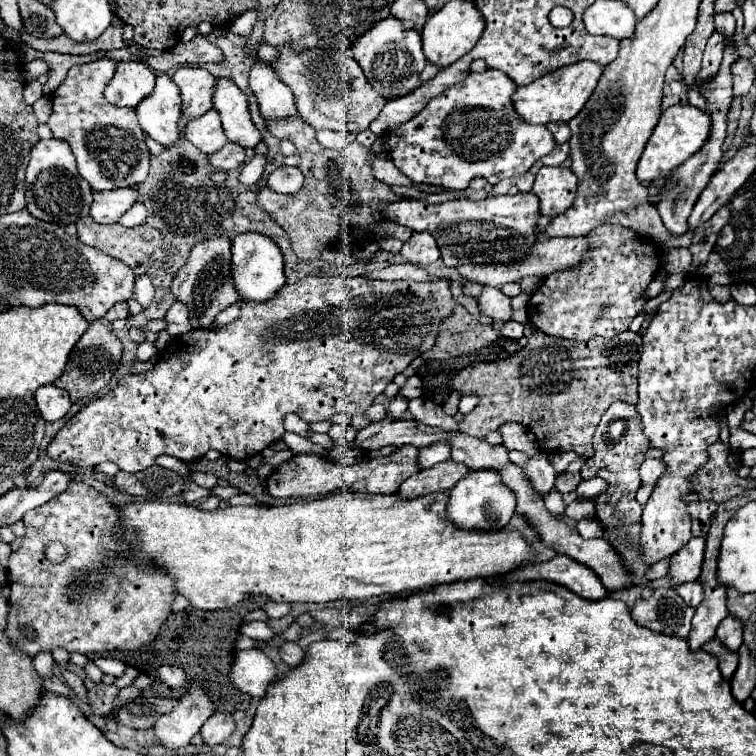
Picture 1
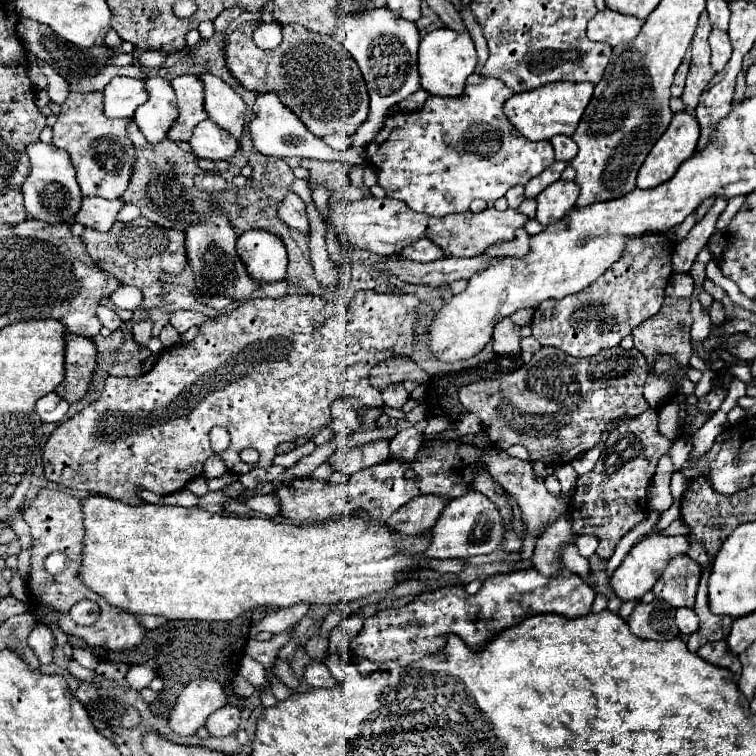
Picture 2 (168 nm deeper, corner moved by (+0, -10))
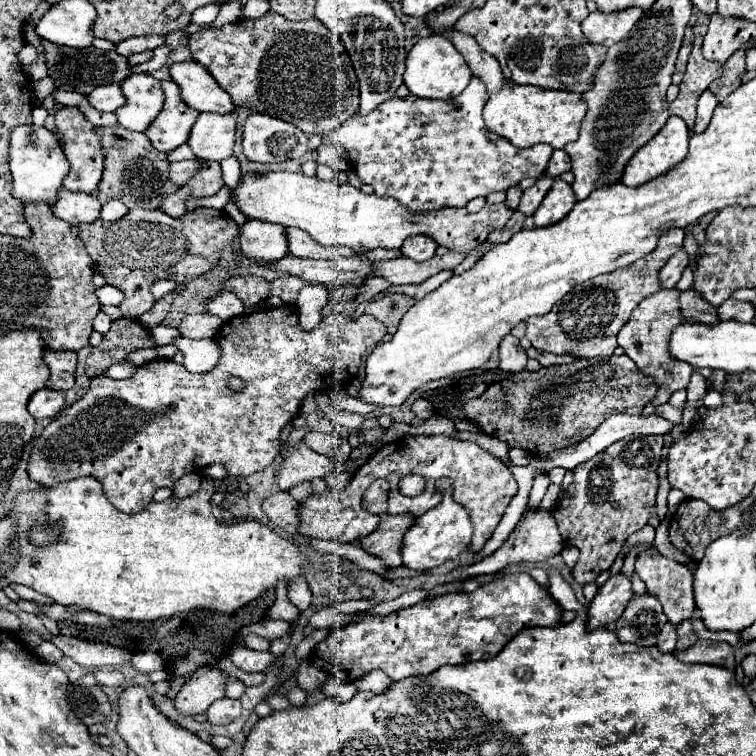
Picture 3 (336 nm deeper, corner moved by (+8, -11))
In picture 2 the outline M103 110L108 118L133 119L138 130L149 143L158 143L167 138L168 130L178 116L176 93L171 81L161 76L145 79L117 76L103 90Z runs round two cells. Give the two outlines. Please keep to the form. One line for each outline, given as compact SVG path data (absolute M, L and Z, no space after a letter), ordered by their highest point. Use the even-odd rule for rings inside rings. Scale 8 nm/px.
M117 76L103 90L103 110L108 118L133 119L136 108L148 100L145 79Z
M151 76L145 78L144 88L148 92L148 100L140 107L136 108L133 122L136 122L138 130L149 143L158 143L167 138L168 130L178 116L176 93L172 89L171 81L161 76Z

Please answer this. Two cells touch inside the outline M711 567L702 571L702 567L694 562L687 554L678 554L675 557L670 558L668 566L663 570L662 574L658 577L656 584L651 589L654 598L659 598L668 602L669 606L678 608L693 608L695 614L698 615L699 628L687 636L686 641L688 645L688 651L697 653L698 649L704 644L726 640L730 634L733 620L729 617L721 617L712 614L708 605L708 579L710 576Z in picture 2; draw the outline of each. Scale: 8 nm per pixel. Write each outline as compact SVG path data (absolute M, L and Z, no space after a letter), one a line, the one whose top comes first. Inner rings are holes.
M678 554L670 558L651 592L654 598L665 600L674 609L693 608L701 575L699 564L687 554Z
M711 567L702 571L701 580L697 588L695 604L693 609L698 615L699 628L687 636L686 641L688 651L697 653L698 649L704 644L726 640L730 634L733 620L729 617L721 617L712 614L708 605L708 579Z

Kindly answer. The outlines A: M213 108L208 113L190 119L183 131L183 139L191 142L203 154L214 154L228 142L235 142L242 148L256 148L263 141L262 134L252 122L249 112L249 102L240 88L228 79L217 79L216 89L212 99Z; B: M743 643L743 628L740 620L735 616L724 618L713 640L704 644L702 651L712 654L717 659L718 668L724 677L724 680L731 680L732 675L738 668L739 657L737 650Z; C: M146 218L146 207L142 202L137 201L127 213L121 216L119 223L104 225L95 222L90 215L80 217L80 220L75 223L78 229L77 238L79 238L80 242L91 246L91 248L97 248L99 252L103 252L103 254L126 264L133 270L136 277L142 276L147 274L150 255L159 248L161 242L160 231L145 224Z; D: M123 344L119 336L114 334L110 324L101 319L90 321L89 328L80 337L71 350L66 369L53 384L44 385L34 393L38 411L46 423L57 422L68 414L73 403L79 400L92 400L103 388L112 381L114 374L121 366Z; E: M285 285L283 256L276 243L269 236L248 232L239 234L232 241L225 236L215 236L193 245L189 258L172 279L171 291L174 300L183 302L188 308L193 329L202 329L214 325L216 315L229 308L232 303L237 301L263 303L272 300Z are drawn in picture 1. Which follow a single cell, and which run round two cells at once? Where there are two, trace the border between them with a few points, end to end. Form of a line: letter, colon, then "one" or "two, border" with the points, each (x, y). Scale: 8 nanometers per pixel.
A: two, border (214, 107), (219, 114), (223, 132), (229, 141)
B: two, border (714, 637), (727, 649), (736, 652)
C: two, border (118, 223), (126, 226), (144, 223)
D: two, border (52, 384), (61, 387), (73, 402)
E: two, border (231, 241), (229, 269), (233, 288), (239, 300)

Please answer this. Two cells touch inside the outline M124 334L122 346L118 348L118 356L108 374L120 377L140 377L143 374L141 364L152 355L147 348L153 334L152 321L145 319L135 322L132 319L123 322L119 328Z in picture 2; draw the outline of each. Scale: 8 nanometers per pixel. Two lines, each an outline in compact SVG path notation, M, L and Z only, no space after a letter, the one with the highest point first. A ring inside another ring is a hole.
M132 319L123 322L120 326L122 334L124 334L124 341L122 346L118 348L118 356L114 365L108 369L108 374L112 376L120 377L140 377L143 374L141 364L149 356L152 355L150 349L147 346L140 346L140 344L134 341L132 335L132 328L135 321Z
M148 319L135 322L132 328L134 341L140 344L140 346L147 346L149 340L151 340L153 336L152 329L153 323Z

